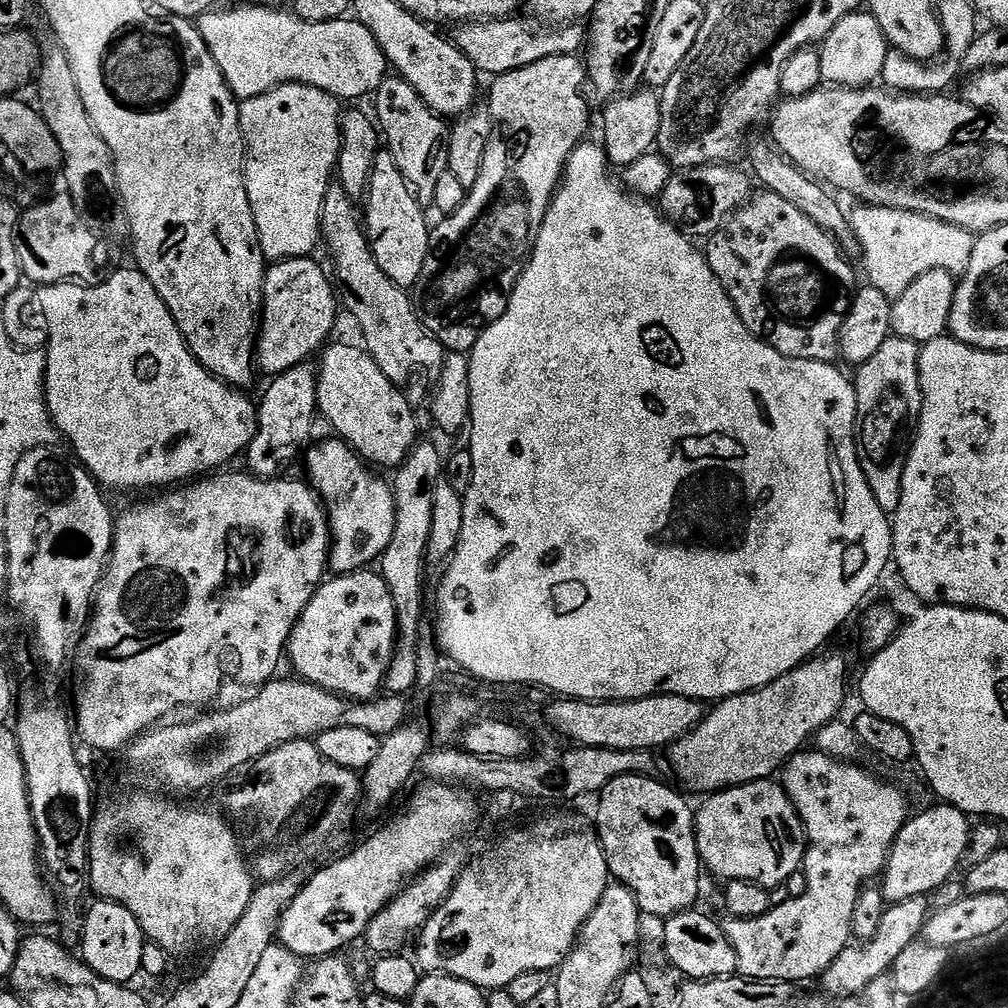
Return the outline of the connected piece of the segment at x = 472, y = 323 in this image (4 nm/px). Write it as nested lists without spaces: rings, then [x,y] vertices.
[[[579,55],[574,56],[551,56],[550,58],[542,58],[542,62],[534,62],[534,66],[526,66],[522,70],[514,70],[513,72],[507,72],[505,76],[497,76],[495,79],[491,81],[492,83],[492,93],[488,96],[488,104],[486,104],[487,111],[492,113],[492,122],[493,122],[493,130],[492,137],[490,138],[490,142],[486,146],[486,154],[482,158],[482,170],[478,170],[478,182],[474,182],[474,186],[470,189],[467,189],[466,195],[464,197],[464,201],[462,202],[462,206],[457,212],[453,212],[451,214],[445,215],[443,217],[444,220],[440,225],[433,227],[431,229],[429,238],[428,238],[428,253],[426,254],[426,262],[422,266],[422,274],[418,278],[418,282],[416,283],[414,289],[414,303],[416,306],[416,312],[420,315],[420,320],[424,323],[424,328],[429,332],[431,336],[434,337],[436,341],[440,343],[445,350],[449,353],[451,352],[460,352],[460,353],[471,353],[473,346],[478,342],[478,338],[482,335],[485,328],[488,327],[489,324],[494,323],[498,318],[502,318],[502,314],[508,308],[508,300],[512,296],[513,290],[516,288],[516,283],[520,281],[520,275],[524,273],[524,266],[528,262],[528,257],[532,254],[532,247],[536,244],[536,235],[542,230],[542,222],[546,218],[546,214],[548,213],[548,207],[552,205],[552,198],[556,194],[557,188],[560,187],[560,182],[564,174],[564,167],[568,165],[568,159],[572,157],[572,151],[580,145],[580,143],[585,139],[584,136],[588,132],[588,100],[584,97],[584,88],[586,92],[586,85],[588,84],[588,69],[586,67],[585,61],[581,59]]]

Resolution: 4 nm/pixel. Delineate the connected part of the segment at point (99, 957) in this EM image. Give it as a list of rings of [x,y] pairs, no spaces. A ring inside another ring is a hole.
[[[97,899],[92,909],[87,909],[82,920],[82,959],[89,968],[93,968],[102,979],[125,986],[133,983],[135,976],[141,975],[142,950],[146,937],[134,914],[126,906],[112,900]]]

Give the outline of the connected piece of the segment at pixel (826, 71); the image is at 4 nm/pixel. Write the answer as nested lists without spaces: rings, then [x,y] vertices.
[[[857,10],[843,16],[830,30],[818,48],[822,62],[822,81],[837,88],[866,88],[875,85],[882,77],[882,66],[888,53],[888,39],[882,34],[882,26],[867,10]]]

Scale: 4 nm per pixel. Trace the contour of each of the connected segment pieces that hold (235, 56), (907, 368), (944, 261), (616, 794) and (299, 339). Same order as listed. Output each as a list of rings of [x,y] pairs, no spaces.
[[[262,4],[232,10],[212,10],[201,15],[197,28],[222,70],[223,78],[237,99],[258,97],[282,84],[312,85],[346,101],[375,93],[388,76],[388,63],[370,30],[355,18],[341,18],[324,23],[308,23],[293,11],[266,8]]]
[[[895,334],[889,335],[878,354],[859,365],[856,386],[856,453],[866,474],[866,482],[874,494],[874,502],[882,510],[894,514],[902,502],[902,476],[906,470],[908,451],[920,427],[922,386],[920,385],[921,345]]]
[[[856,206],[850,212],[850,221],[855,243],[864,255],[867,283],[893,302],[906,294],[910,282],[922,278],[922,274],[930,274],[930,270],[963,274],[974,255],[976,236],[973,233],[962,226],[917,212],[907,212],[901,208]]]
[[[637,774],[614,778],[599,792],[594,815],[594,829],[599,836],[601,850],[605,854],[606,866],[611,879],[623,884],[634,894],[641,913],[645,917],[667,918],[687,912],[700,896],[700,851],[696,848],[696,812],[688,805],[687,795],[679,796],[660,780],[651,775]]]
[[[307,256],[281,260],[264,273],[264,306],[254,355],[259,371],[269,372],[269,377],[281,376],[286,370],[311,361],[311,356],[315,357],[329,343],[328,335],[336,328],[338,292],[329,273],[327,276],[323,266],[314,261]]]

